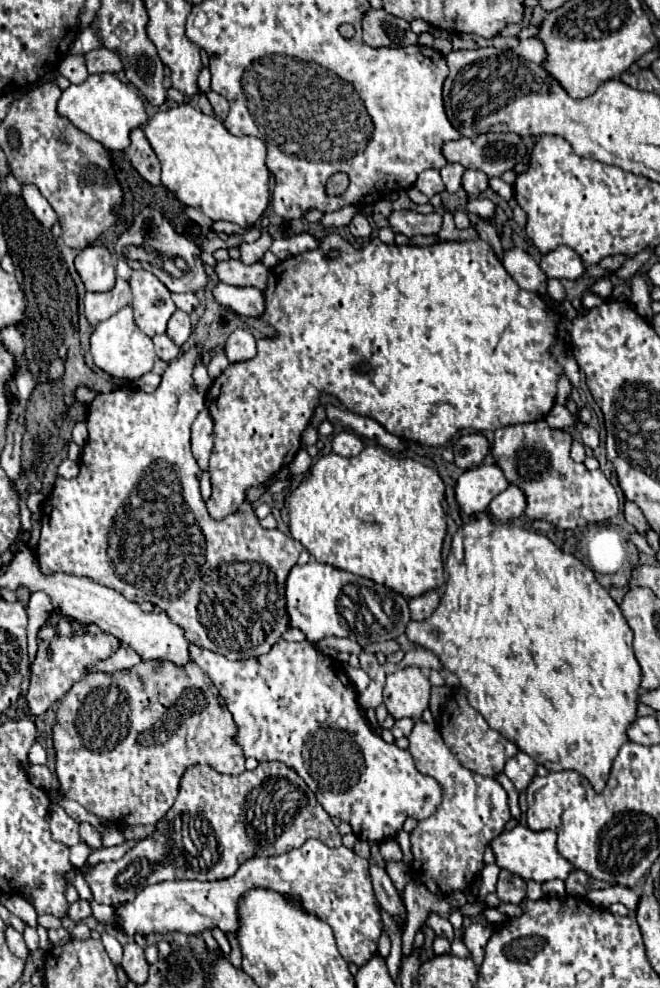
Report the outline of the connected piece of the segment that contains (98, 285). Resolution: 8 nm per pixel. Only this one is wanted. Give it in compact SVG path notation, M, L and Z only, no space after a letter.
M90 245L76 257L76 271L82 277L86 291L110 291L116 281L114 259L106 247Z

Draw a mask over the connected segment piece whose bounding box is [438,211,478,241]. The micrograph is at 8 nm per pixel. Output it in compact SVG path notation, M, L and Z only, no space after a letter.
M446 211L444 213L444 223L442 223L442 229L440 229L438 237L442 241L466 241L466 239L476 239L478 235L476 235L476 231L472 227L470 229L464 229L464 231L456 229L454 219L452 219L452 213Z

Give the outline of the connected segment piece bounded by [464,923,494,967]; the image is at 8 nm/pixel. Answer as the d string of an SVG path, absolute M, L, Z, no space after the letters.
M474 923L474 925L464 929L464 945L470 949L478 967L484 959L484 947L490 941L492 933L494 933L492 927L486 927L486 925L480 925L480 923Z

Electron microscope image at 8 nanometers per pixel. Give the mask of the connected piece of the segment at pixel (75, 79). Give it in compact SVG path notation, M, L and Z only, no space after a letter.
M66 55L66 59L58 65L58 73L70 83L82 83L88 77L84 55Z

